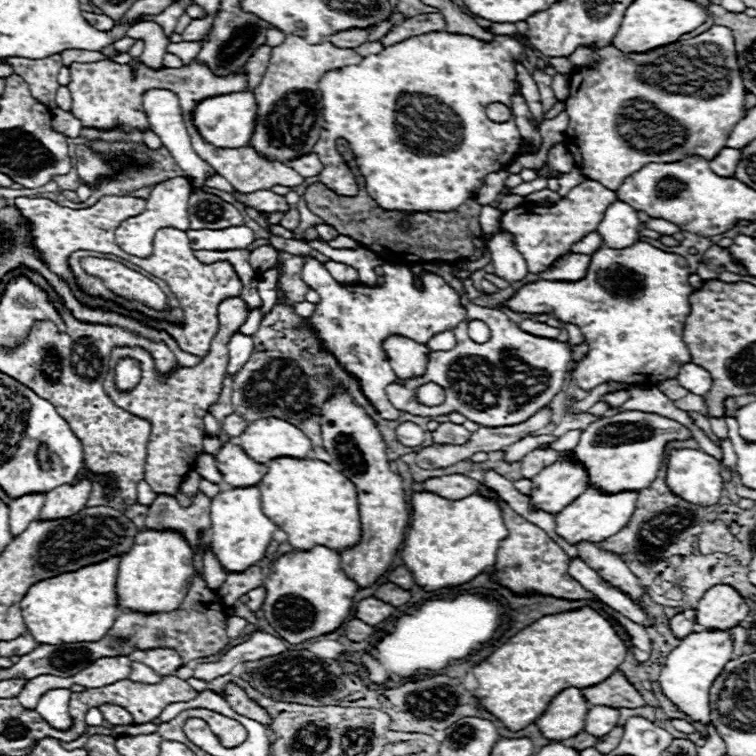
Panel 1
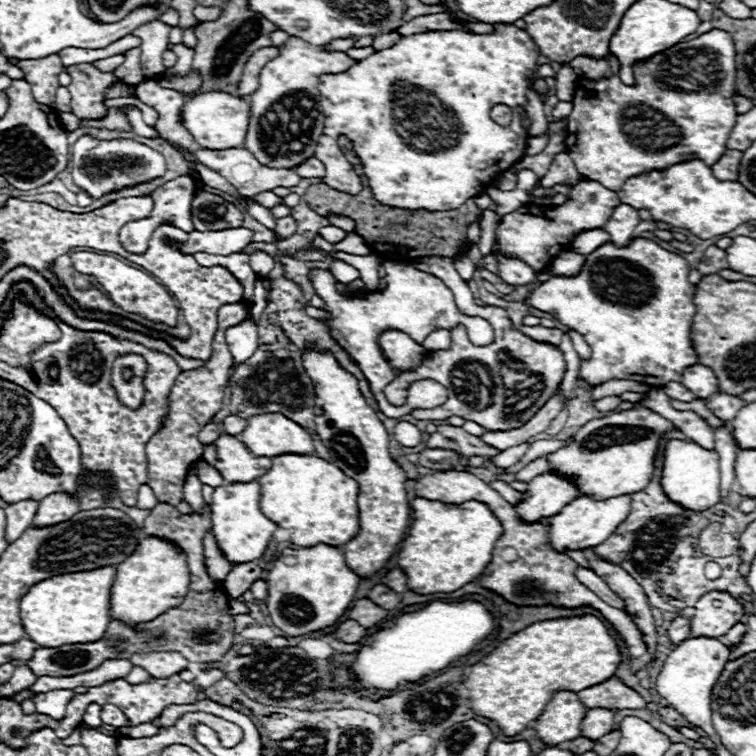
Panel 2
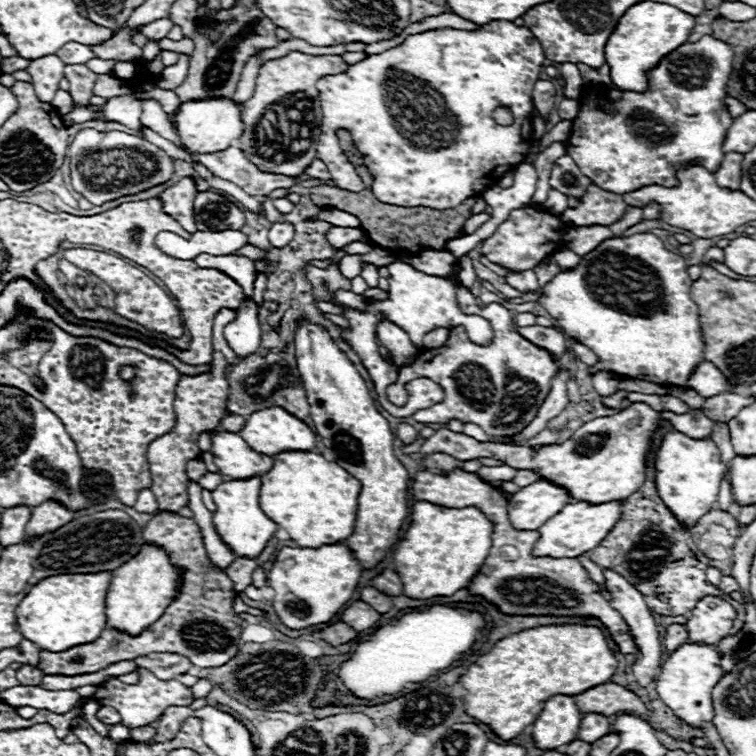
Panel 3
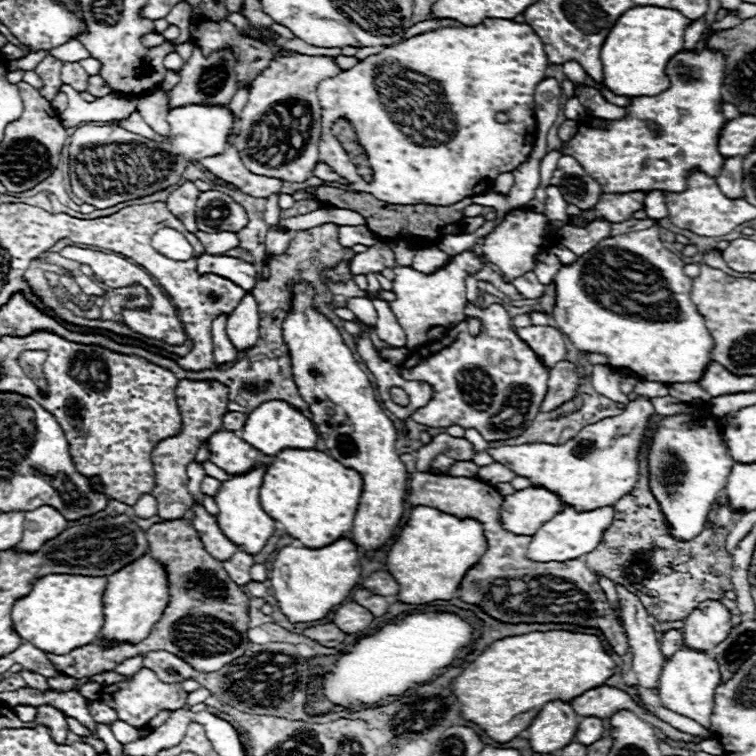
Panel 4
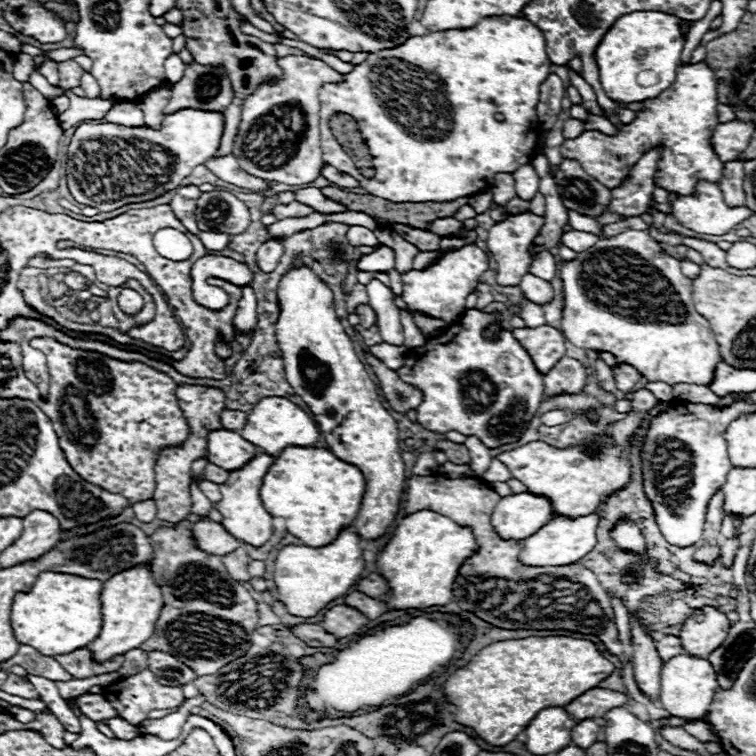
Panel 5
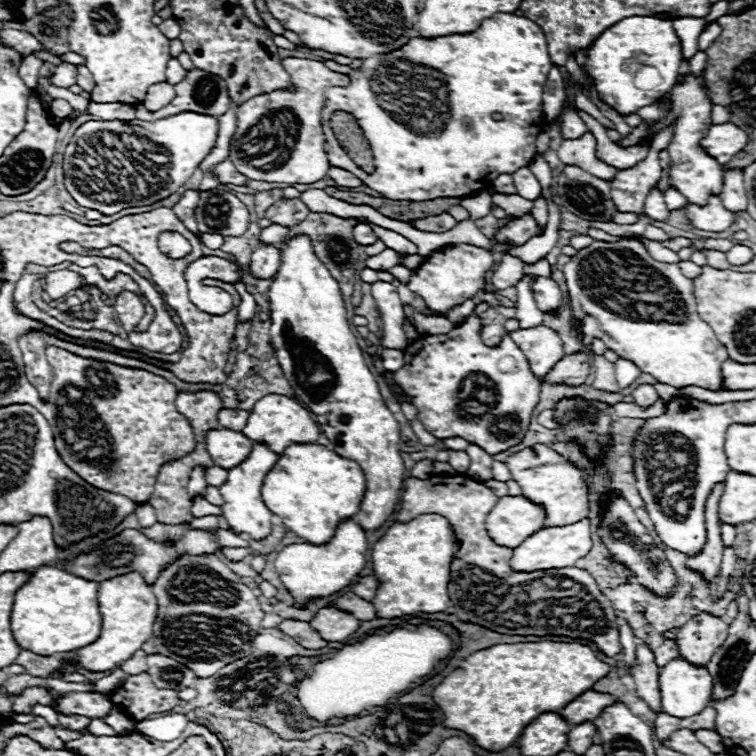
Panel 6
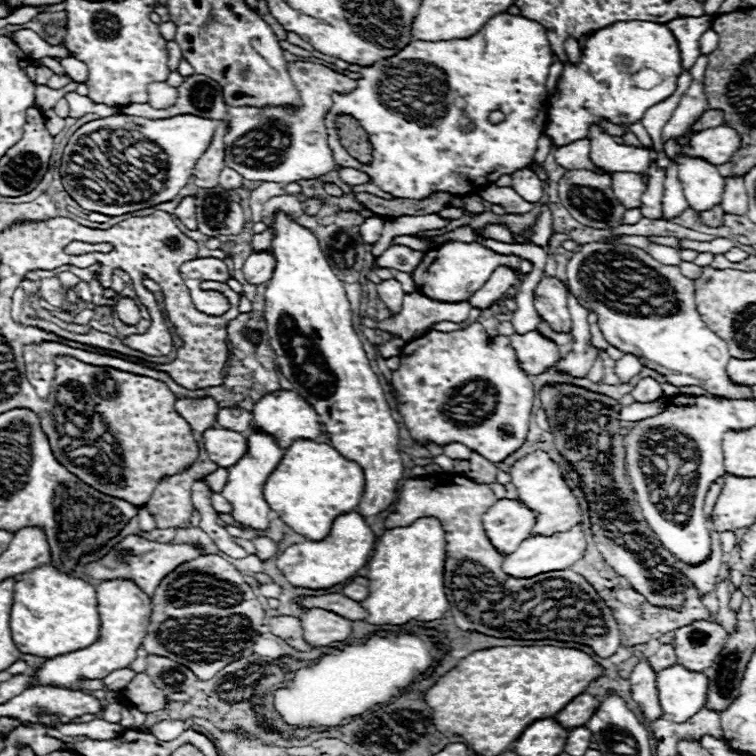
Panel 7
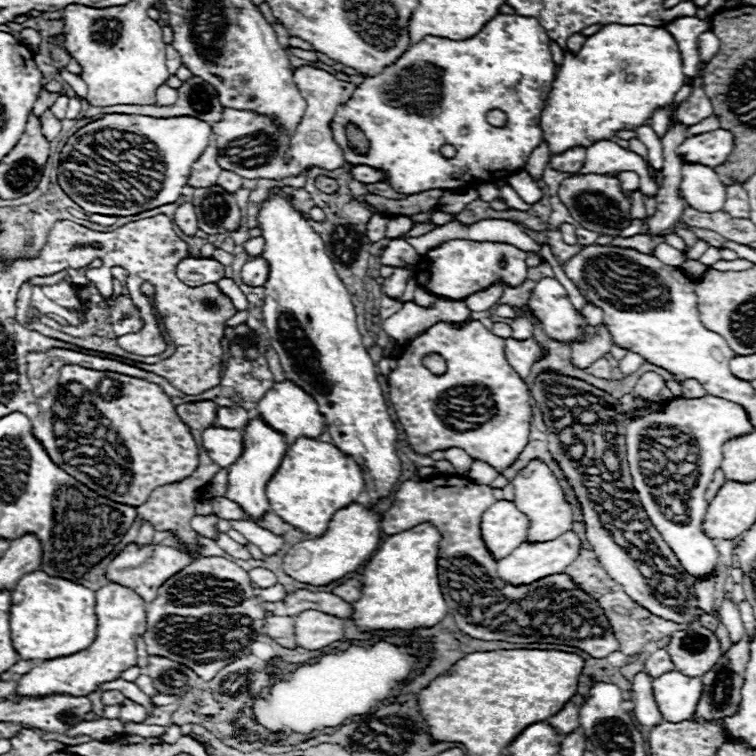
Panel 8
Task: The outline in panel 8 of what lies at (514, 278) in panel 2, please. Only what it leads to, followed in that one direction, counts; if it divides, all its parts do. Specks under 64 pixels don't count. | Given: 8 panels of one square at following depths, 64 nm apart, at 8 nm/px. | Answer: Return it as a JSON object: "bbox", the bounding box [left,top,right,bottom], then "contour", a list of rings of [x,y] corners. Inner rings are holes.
{"bbox":[528,278,586,344],"contour":[[[542,278],[528,300],[528,308],[548,338],[572,344],[584,340],[586,318],[576,312],[564,286],[556,278]]]}

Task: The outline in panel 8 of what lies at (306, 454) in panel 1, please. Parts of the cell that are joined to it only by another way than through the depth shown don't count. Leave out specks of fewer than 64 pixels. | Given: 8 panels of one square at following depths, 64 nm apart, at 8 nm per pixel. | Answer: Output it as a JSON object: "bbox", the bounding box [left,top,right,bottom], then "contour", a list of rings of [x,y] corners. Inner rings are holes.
{"bbox":[256,380,326,444],"contour":[[[290,380],[284,382],[274,382],[274,386],[264,394],[264,398],[258,402],[256,412],[264,418],[264,422],[270,422],[270,426],[274,430],[282,430],[284,438],[288,438],[288,442],[292,444],[298,436],[308,434],[308,438],[318,438],[324,430],[326,430],[326,420],[318,410],[316,400],[306,394],[300,386],[296,386]]]}

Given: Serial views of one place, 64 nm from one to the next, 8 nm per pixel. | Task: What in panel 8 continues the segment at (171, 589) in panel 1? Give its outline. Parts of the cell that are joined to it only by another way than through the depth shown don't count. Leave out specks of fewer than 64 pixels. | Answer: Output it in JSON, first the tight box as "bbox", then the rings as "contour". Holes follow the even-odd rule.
{"bbox":[16,584,146,698],"contour":[[[106,584],[96,590],[96,640],[84,652],[44,660],[28,674],[24,674],[16,686],[16,698],[20,696],[50,696],[50,694],[72,694],[72,696],[88,696],[96,692],[98,684],[112,682],[124,672],[126,668],[136,664],[136,638],[146,632],[146,604],[142,598],[120,586],[120,584]]]}

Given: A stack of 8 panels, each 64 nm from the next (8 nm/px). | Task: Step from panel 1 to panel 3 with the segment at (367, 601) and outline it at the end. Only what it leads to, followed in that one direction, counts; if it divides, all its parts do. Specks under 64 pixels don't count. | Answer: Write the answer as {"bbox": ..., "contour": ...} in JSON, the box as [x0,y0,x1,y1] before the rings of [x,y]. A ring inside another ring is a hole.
{"bbox":[340,600,380,632],"contour":[[[360,600],[352,602],[346,610],[340,612],[340,622],[346,622],[356,632],[370,628],[378,618],[380,618],[380,614],[376,614],[376,610],[372,610],[372,606],[364,606],[364,602],[360,602]]]}

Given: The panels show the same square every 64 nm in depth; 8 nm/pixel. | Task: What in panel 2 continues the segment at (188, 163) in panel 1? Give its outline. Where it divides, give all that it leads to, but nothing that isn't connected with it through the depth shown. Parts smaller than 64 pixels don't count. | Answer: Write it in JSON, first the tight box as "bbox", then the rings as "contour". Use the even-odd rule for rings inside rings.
{"bbox":[134,80,192,150],"contour":[[[154,80],[140,82],[134,92],[136,92],[138,100],[142,100],[144,104],[158,110],[158,114],[160,114],[160,120],[156,124],[158,136],[170,144],[178,144],[178,146],[184,146],[190,150],[192,138],[180,122],[180,110],[184,104],[182,94],[178,94],[176,90],[170,90],[170,88],[162,88]]]}

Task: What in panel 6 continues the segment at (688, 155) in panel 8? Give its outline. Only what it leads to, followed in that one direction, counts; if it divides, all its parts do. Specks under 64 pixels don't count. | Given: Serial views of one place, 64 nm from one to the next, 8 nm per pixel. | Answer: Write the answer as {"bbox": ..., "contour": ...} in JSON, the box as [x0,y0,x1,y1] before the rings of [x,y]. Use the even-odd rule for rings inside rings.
{"bbox":[700,122,748,164],"contour":[[[732,122],[716,124],[708,130],[708,134],[700,140],[700,146],[720,164],[726,164],[748,144],[748,134],[738,130]]]}

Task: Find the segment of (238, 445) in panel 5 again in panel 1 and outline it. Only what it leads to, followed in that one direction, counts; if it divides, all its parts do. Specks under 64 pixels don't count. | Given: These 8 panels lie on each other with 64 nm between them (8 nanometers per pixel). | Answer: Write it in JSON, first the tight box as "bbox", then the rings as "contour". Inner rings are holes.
{"bbox":[216,442,268,486],"contour":[[[224,442],[216,454],[216,466],[230,486],[254,486],[268,472],[266,464],[254,462],[240,446]]]}

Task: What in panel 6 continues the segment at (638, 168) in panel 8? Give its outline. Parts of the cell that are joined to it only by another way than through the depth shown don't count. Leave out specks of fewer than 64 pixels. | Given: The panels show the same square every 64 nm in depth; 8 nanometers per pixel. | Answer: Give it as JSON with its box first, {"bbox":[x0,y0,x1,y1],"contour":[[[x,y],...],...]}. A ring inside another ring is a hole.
{"bbox":[578,110,650,170],"contour":[[[578,110],[578,112],[580,112],[580,116],[584,116],[588,130],[590,130],[590,132],[594,134],[594,138],[596,138],[596,156],[598,156],[602,162],[606,162],[606,164],[622,170],[622,168],[632,168],[632,166],[636,166],[636,162],[644,160],[644,156],[648,154],[648,150],[650,150],[650,144],[648,144],[648,142],[636,144],[636,146],[630,146],[630,148],[622,148],[622,146],[618,146],[616,142],[612,142],[612,140],[608,138],[606,128],[604,128],[600,122],[596,122],[590,114],[586,114],[586,112],[582,112],[582,110]]]}

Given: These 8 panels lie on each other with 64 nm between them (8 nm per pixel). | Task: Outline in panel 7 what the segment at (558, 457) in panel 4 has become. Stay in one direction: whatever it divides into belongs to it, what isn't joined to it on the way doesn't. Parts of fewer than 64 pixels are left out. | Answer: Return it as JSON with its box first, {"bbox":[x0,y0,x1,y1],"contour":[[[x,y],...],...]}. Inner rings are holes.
{"bbox":[510,376,662,536],"contour":[[[648,376],[648,378],[642,378],[630,394],[634,396],[636,402],[654,402],[662,396],[662,386],[660,386],[660,382],[656,382],[654,378]],[[538,450],[534,454],[524,456],[520,462],[514,464],[510,476],[512,476],[512,484],[518,488],[518,502],[530,508],[536,516],[532,536],[552,536],[554,532],[564,532],[580,522],[582,510],[578,498],[568,488],[568,484],[564,484],[562,470],[544,452]]]}

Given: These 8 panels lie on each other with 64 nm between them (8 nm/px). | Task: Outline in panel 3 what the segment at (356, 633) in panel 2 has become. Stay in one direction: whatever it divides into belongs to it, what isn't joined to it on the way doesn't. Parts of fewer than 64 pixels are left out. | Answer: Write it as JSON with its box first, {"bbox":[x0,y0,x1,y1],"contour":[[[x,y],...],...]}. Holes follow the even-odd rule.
{"bbox":[318,622,356,646],"contour":[[[342,622],[330,624],[330,626],[322,628],[322,630],[318,630],[318,634],[320,634],[322,640],[326,640],[326,642],[332,644],[332,646],[338,646],[338,644],[350,642],[350,640],[356,636],[356,632],[354,632],[350,626],[344,626]]]}

